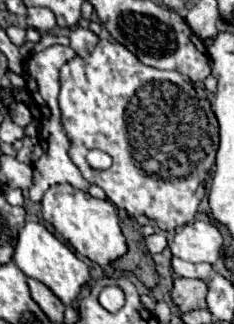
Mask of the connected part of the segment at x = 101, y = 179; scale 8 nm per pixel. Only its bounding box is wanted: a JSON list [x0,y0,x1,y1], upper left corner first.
[60,39,218,231]

